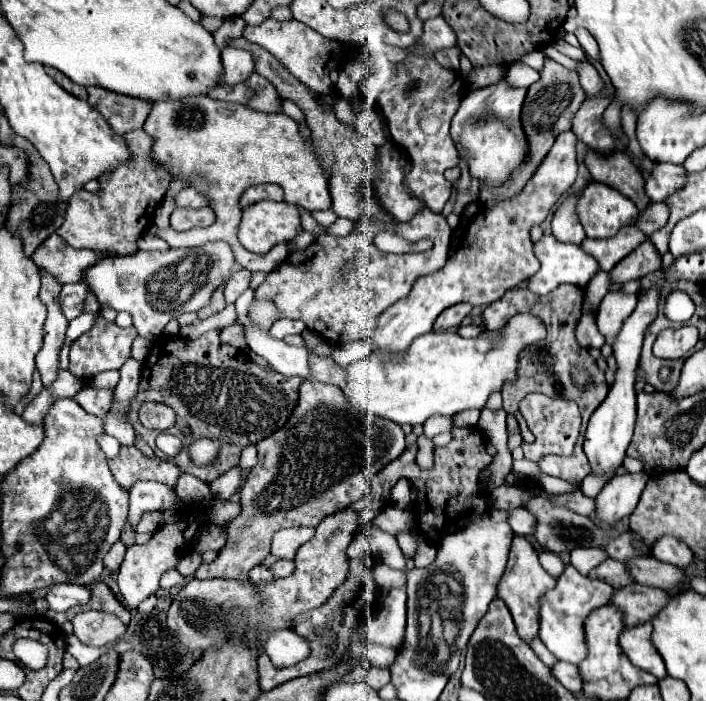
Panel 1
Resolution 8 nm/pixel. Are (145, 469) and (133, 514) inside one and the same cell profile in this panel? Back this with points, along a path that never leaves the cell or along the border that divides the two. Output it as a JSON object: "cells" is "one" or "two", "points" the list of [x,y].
{"cells":"two","points":[[130,491],[131,487],[138,480],[155,480],[158,482],[163,482],[164,484],[169,484],[171,487],[175,487]]}

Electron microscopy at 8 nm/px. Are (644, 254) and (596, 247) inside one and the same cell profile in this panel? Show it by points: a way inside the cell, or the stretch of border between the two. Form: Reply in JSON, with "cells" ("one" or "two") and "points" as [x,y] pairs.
{"cells":"two","points":[[610,272],[622,258],[628,257],[632,250],[635,250],[648,238]]}

